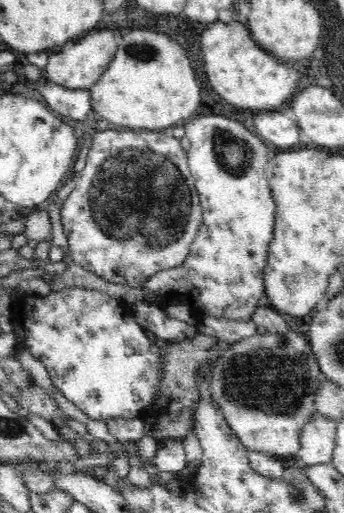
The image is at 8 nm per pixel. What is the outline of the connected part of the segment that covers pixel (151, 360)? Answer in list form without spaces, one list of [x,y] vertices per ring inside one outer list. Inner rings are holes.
[[[61,288],[43,297],[28,296],[19,323],[26,333],[22,348],[28,348],[36,359],[44,363],[55,386],[88,420],[138,418],[139,410],[150,404],[155,383],[159,379],[156,346],[153,336],[134,321],[127,303],[118,302],[116,298],[100,290]]]

